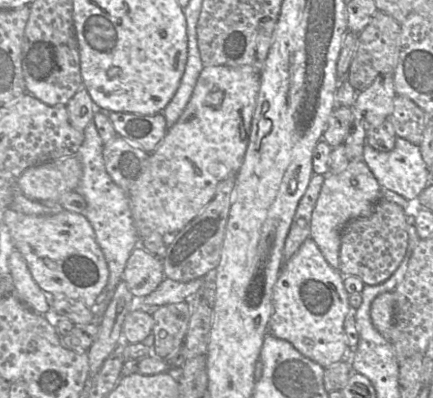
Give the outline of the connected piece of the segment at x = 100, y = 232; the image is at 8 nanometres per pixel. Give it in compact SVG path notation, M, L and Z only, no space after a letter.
M92 120L84 130L84 141L75 154L82 165L82 178L75 191L78 191L86 200L87 207L84 215L95 232L96 240L104 254L109 269L106 298L101 304L95 304L91 309L94 314L92 323L97 324L101 323L118 283L123 280L127 260L138 244L138 234L134 226L129 199L123 189L108 174L103 160L103 149L104 143Z

